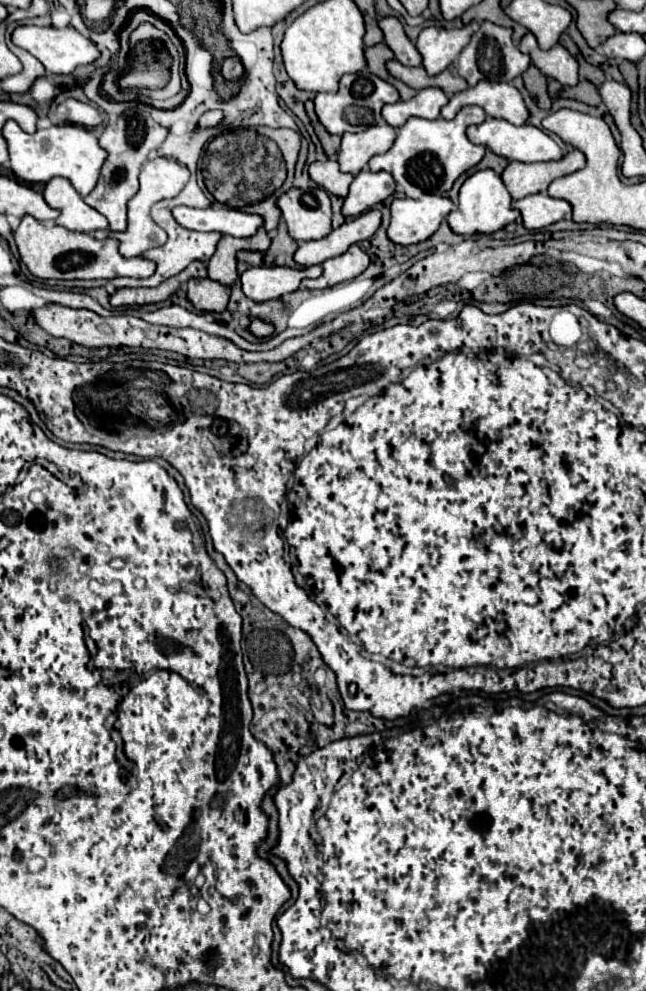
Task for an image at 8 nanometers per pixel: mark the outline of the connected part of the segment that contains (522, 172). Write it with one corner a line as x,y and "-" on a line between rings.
571,149
559,161
545,163
521,163
511,161
503,171
503,183
513,199
523,199
531,193
547,193
553,179
565,177
585,167
585,155
579,149

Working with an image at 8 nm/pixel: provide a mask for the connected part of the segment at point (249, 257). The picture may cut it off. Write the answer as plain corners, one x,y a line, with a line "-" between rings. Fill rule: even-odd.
239,251
237,253
238,261
243,261
250,266
261,266
264,263
264,254
256,251

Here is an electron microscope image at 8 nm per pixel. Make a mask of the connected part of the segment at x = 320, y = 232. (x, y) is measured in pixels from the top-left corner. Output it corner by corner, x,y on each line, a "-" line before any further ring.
291,187
277,199
277,207
295,241
323,239
331,231
331,199
321,187
309,191

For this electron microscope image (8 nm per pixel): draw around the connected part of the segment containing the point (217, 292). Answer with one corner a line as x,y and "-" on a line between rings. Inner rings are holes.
209,277
189,279
187,283
187,299
199,311
225,311
229,303
229,289

